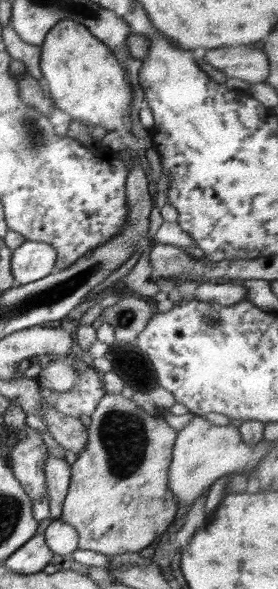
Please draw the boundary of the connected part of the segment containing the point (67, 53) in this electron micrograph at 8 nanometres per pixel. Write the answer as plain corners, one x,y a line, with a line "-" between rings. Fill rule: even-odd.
60,20
58,24
54,24
54,28
50,28
50,32
41,44
39,67
47,82
46,90
52,96
56,107
70,114
71,118
78,122
84,122
92,127
104,127
106,133
102,142
110,149
121,151
122,148
138,148
142,140
132,135
130,126
126,128
124,125
124,118
130,116
130,110
132,110
134,92
131,83
126,81
126,77
124,78
124,67
116,61
112,51
110,47
92,35
84,24
78,24
72,20

